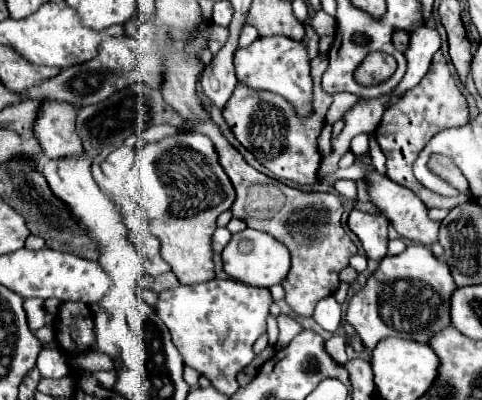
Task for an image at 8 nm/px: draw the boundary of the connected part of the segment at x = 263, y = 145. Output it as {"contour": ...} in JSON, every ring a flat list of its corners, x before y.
{"contour":[[319,54,317,58,311,60,311,80,313,80,313,108,311,114,307,116,297,116,295,106,291,106,291,102,283,100,283,96,279,94,271,94,269,90,247,90,247,86,237,86,235,94,231,96,229,104,223,110,223,118,227,122,227,126,231,128,233,136,279,180,291,180,297,184,315,184,317,182,317,168,321,164,321,154,319,154,319,146,317,146,317,138,321,134,321,128,325,124,325,114,333,102,333,96,323,92,321,88,321,76,327,68,327,56]]}

